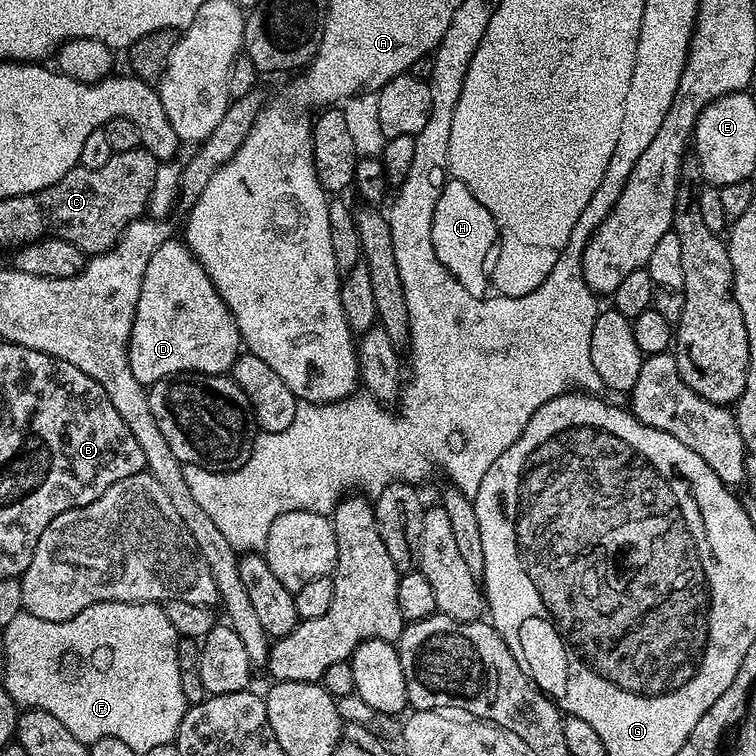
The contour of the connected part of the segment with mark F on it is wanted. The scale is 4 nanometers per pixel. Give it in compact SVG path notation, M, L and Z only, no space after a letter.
M102 602L90 606L86 610L82 610L82 614L62 622L46 622L46 618L34 618L34 614L22 610L18 614L18 618L12 619L2 629L2 636L4 636L4 680L2 680L2 687L8 691L10 698L14 698L14 702L21 709L37 708L38 710L46 710L46 714L54 714L54 718L58 718L58 722L62 722L62 726L66 726L66 730L70 730L72 737L85 746L91 746L98 738L119 738L138 754L146 754L150 750L154 750L154 746L162 746L175 741L178 726L186 711L186 701L182 694L182 682L178 670L178 650L176 649L178 637L174 626L170 626L164 609L159 603L119 604L118 602Z

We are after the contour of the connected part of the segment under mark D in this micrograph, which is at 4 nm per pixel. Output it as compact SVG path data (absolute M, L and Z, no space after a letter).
M173 238L162 242L154 254L150 254L150 266L142 278L138 306L132 323L132 337L128 339L128 361L134 378L145 386L160 380L190 372L203 372L205 376L231 373L232 364L241 355L242 341L226 302L210 282L206 270L196 260L187 244Z

